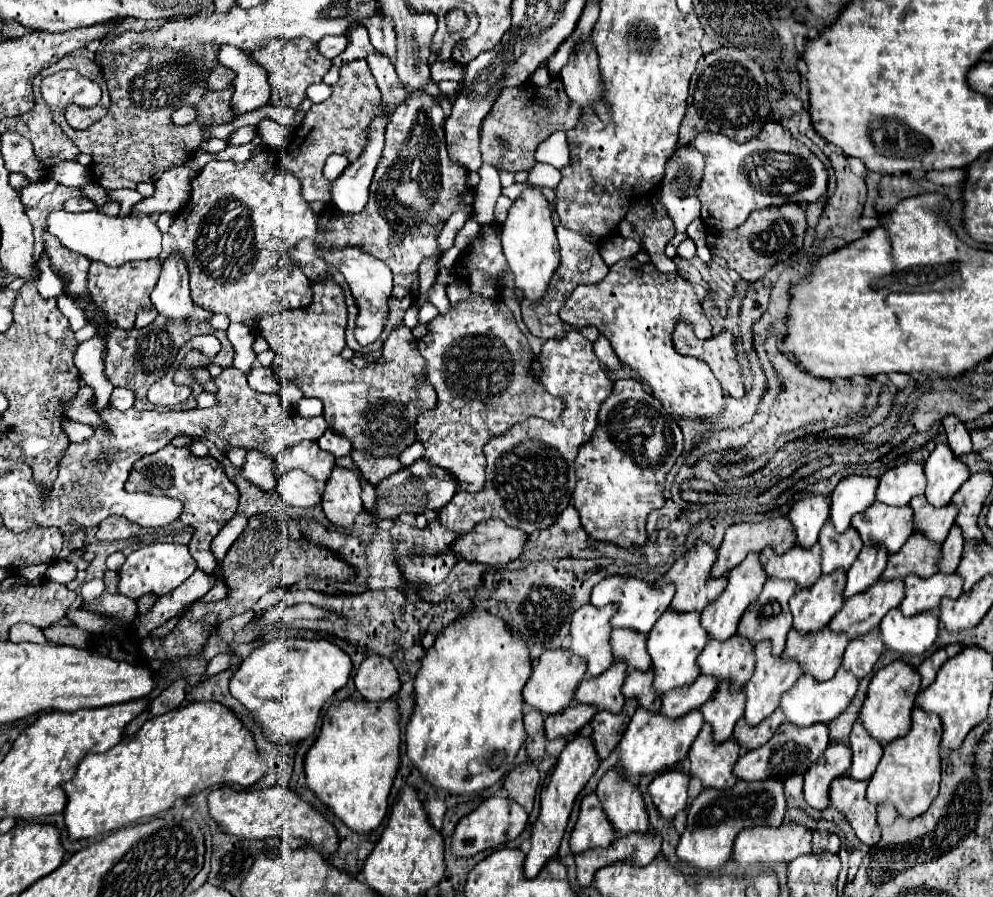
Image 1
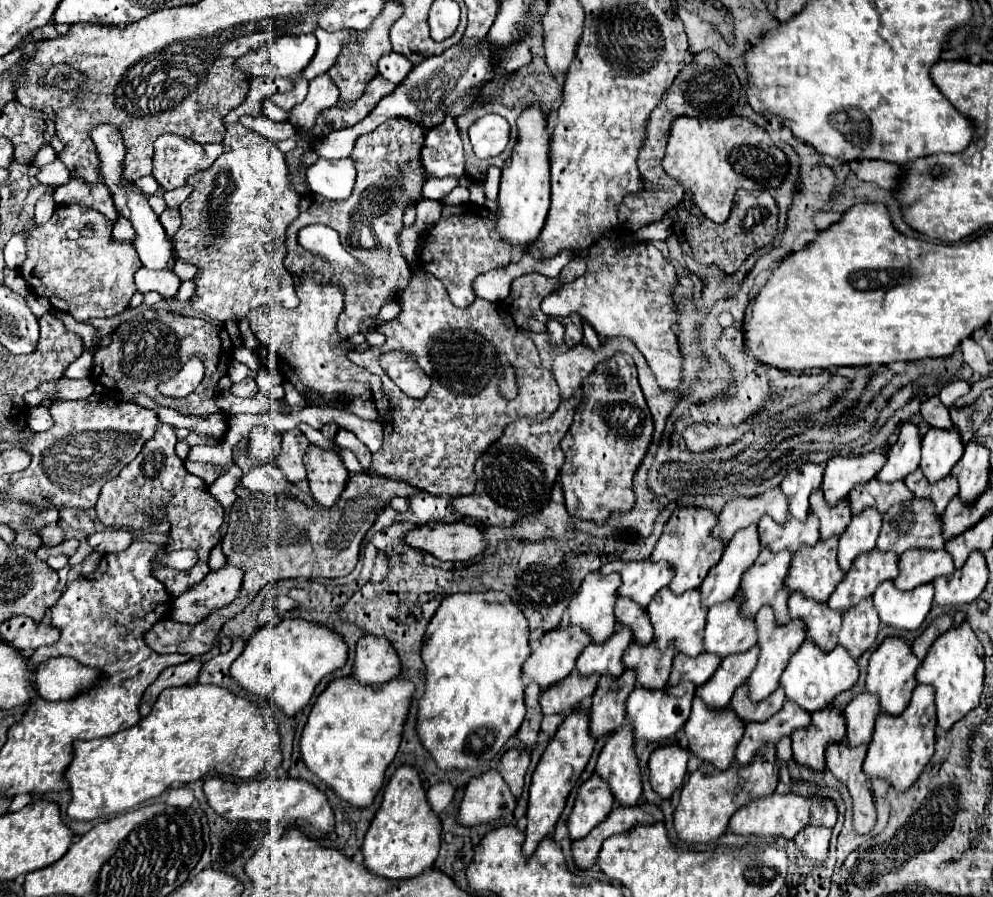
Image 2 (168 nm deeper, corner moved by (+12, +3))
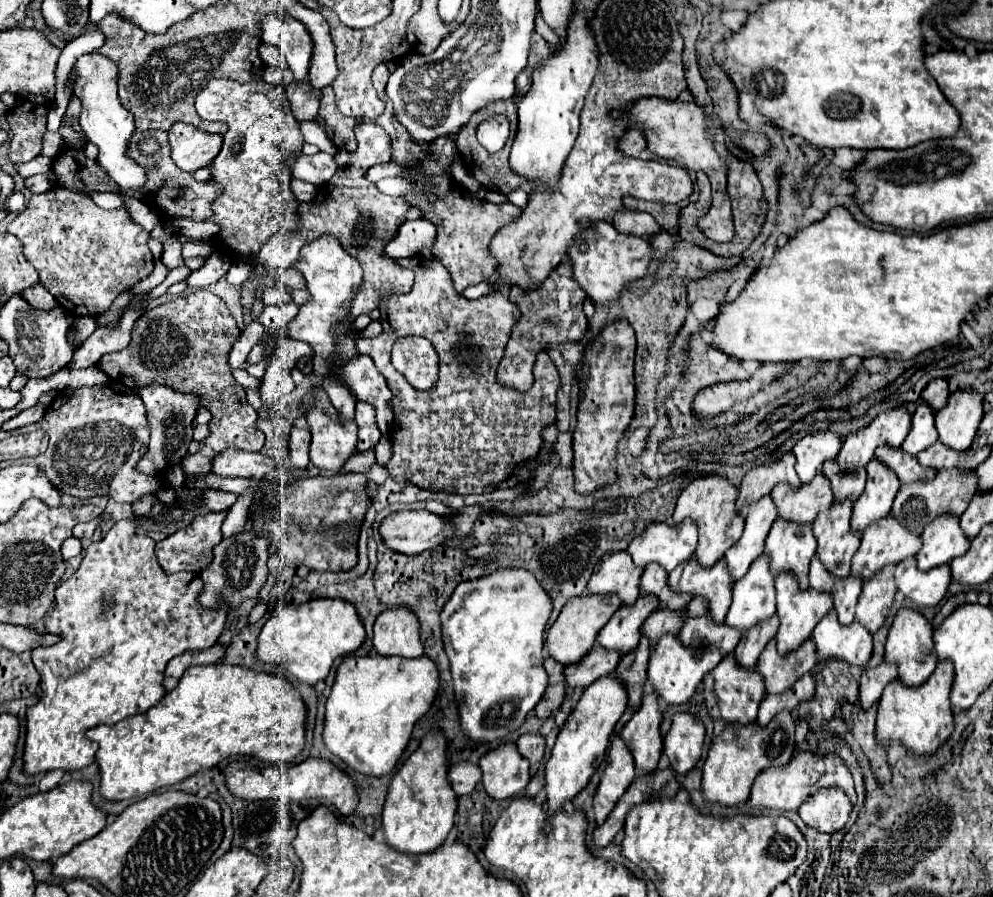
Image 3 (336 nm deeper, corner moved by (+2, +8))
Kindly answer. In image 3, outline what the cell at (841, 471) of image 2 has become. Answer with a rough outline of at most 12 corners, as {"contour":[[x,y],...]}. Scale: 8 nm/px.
{"contour":[[907,408],[879,414],[849,434],[835,462],[841,472],[869,464],[877,446],[899,448],[911,428]]}

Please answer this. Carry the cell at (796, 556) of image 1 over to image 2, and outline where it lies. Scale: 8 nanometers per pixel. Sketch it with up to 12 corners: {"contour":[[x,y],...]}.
{"contour":[[761,517],[761,545],[797,551],[819,539],[817,517]]}

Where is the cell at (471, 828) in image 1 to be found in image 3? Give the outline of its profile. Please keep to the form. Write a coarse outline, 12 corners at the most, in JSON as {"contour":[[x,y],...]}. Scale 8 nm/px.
{"contour":[[515,742],[487,752],[479,766],[493,800],[529,784],[529,764]]}

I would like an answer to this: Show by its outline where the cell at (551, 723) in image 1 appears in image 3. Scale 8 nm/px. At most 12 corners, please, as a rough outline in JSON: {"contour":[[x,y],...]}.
{"contour":[[593,646],[565,668],[565,688],[587,688],[613,674],[619,658]]}

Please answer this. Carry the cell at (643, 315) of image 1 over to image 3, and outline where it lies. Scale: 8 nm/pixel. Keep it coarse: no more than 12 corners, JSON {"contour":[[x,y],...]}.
{"contour":[[609,222],[569,248],[593,304],[617,302],[647,276],[655,248]]}

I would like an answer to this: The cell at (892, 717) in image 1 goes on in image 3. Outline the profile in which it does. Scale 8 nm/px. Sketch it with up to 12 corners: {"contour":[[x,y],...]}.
{"contour":[[899,610],[883,660],[909,688],[937,666],[931,624]]}

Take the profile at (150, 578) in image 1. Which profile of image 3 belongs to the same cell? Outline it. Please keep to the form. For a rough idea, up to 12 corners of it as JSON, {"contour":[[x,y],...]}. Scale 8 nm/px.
{"contour":[[115,522],[55,590],[23,772],[95,762],[171,658],[215,646],[199,575]]}

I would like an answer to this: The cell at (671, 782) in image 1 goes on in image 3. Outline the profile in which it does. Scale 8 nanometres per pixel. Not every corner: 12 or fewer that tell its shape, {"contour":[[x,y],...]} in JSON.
{"contour":[[673,716],[663,752],[677,774],[701,760],[705,728],[695,716]]}

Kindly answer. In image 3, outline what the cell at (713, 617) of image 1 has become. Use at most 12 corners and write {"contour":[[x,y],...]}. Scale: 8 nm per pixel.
{"contour":[[769,496],[749,508],[743,536],[725,552],[733,582],[763,554],[777,512]]}

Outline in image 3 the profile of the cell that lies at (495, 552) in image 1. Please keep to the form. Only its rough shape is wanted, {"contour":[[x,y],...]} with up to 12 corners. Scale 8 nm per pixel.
{"contour":[[407,510],[379,526],[391,550],[415,556],[455,536],[447,516]]}

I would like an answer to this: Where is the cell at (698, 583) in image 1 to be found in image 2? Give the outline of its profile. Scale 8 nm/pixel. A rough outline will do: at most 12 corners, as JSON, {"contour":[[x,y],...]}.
{"contour":[[677,507],[651,553],[675,569],[673,593],[697,589],[725,549],[717,513]]}

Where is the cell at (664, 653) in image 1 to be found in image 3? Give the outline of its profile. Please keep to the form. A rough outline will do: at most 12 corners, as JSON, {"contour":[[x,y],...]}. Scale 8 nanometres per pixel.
{"contour":[[693,556],[669,574],[673,592],[705,598],[723,624],[733,588],[723,558],[703,570]]}

